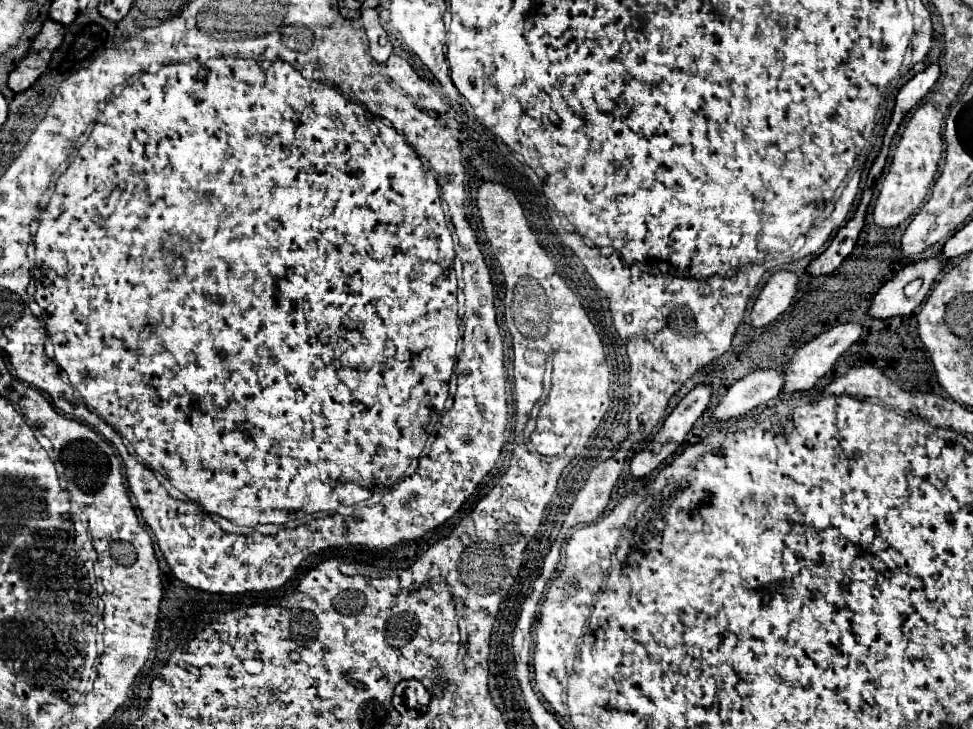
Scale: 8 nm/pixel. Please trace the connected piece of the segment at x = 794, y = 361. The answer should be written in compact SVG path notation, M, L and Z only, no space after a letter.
M846 322L846 324L838 324L826 332L822 332L820 336L812 338L810 342L806 342L804 346L800 346L796 350L796 354L790 358L790 364L786 368L786 386L782 392L796 392L796 390L810 390L818 378L822 378L826 372L830 372L830 368L834 366L834 362L862 336L862 326L856 322Z

